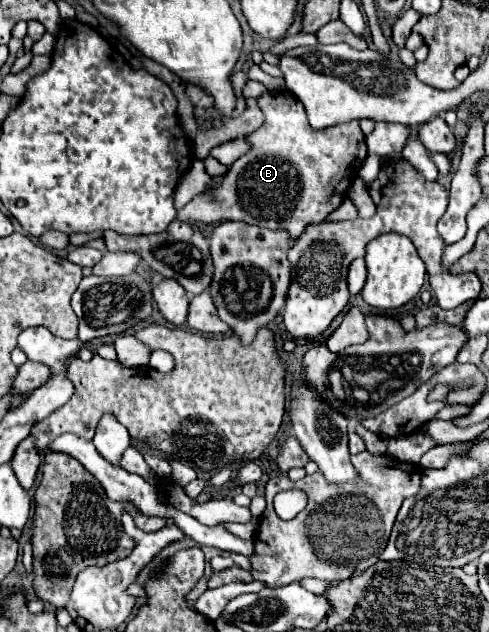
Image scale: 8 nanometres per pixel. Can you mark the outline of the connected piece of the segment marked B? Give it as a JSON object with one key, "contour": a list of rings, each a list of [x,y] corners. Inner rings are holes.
{"contour":[[[268,91],[258,97],[258,107],[264,113],[264,125],[248,135],[250,151],[236,159],[228,173],[214,177],[208,191],[196,195],[186,207],[178,211],[178,219],[184,223],[218,223],[218,221],[244,221],[248,225],[266,227],[272,231],[288,231],[294,239],[304,231],[308,223],[324,221],[332,211],[336,211],[342,201],[344,193],[358,175],[368,151],[364,143],[364,135],[360,131],[358,121],[342,123],[336,127],[328,127],[324,131],[312,131],[308,127],[308,119],[304,115],[302,103],[288,91]]]}

